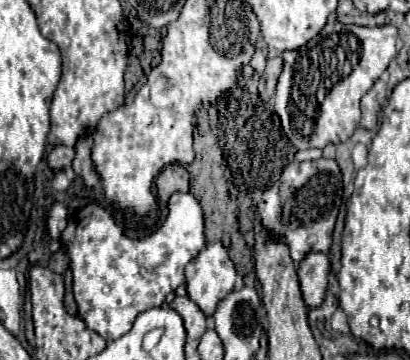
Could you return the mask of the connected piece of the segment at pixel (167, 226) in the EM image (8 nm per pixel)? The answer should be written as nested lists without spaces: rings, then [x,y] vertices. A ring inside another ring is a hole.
[[[173,193],[167,209],[167,217],[155,231],[143,237],[131,237],[109,209],[91,203],[69,219],[61,235],[71,259],[79,317],[107,341],[129,333],[141,311],[163,305],[165,297],[183,285],[185,265],[205,247],[199,201],[191,193]]]

